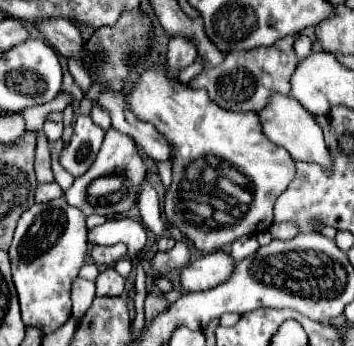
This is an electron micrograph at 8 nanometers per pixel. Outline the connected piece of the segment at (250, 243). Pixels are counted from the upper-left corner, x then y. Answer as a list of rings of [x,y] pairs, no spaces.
[[[249,235],[249,237],[239,237],[231,243],[231,255],[235,255],[235,259],[245,259],[249,257],[251,253],[255,253],[259,249],[259,243],[257,243],[257,237],[255,235]]]

